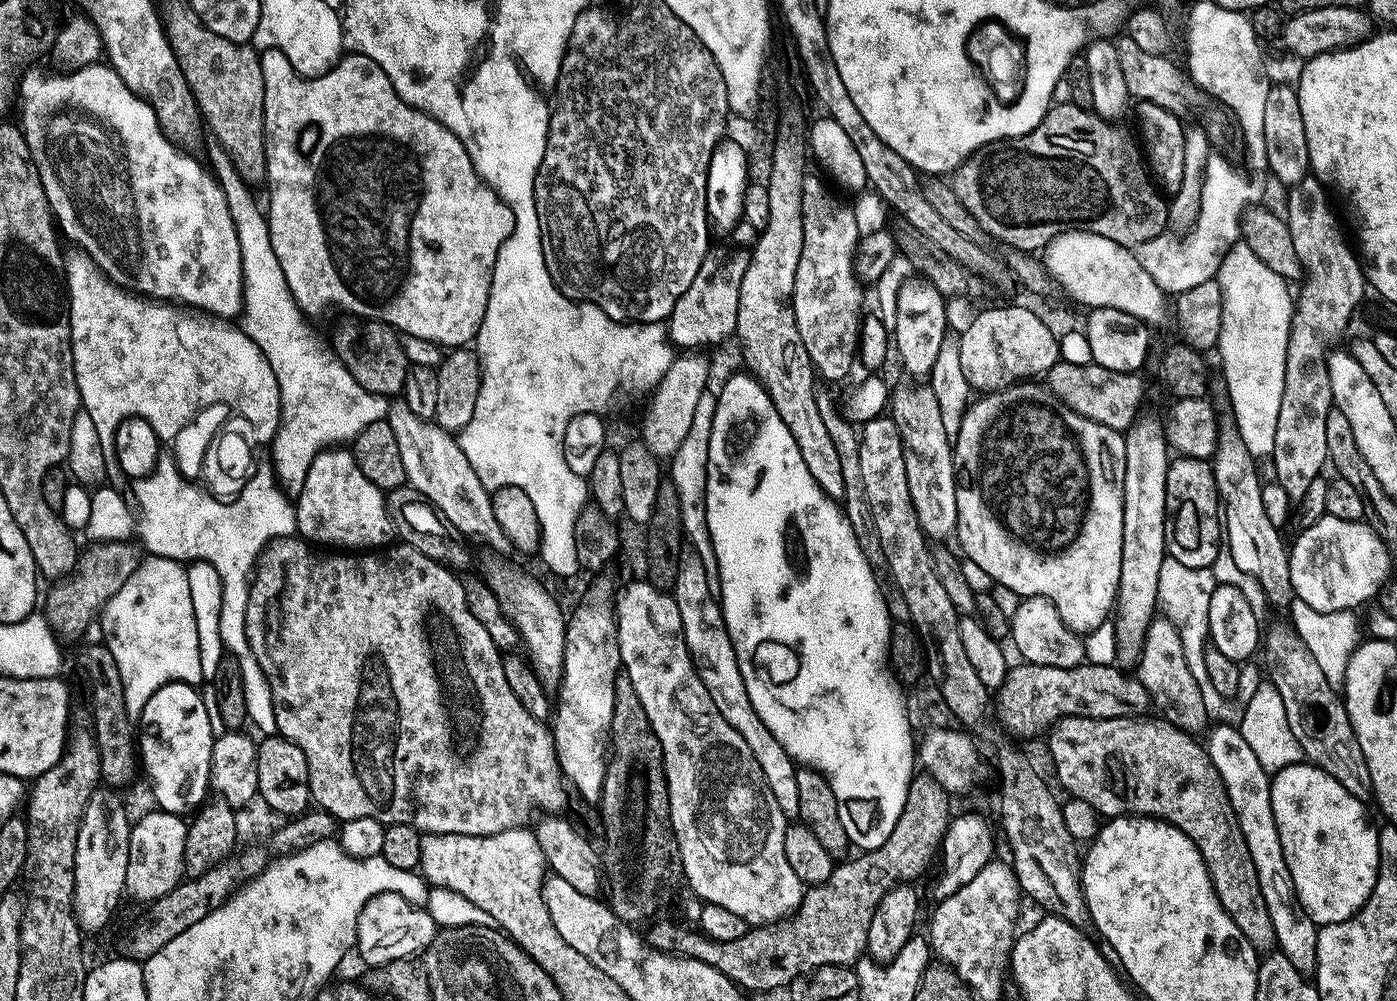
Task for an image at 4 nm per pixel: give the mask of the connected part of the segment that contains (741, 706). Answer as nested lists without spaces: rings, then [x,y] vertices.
[[[712,618],[691,628],[685,628],[684,641],[688,652],[692,655],[696,671],[702,678],[706,678],[706,686],[714,698],[714,706],[718,706],[718,715],[736,725],[738,734],[746,738],[746,746],[750,746],[750,754],[754,754],[758,766],[762,766],[762,774],[770,786],[770,794],[774,794],[774,802],[778,802],[778,810],[782,810],[785,820],[799,821],[802,801],[800,801],[800,784],[796,781],[797,765],[788,757],[778,738],[774,738],[774,734],[766,730],[764,724],[753,722],[756,720],[756,712],[750,706],[744,679],[738,670],[738,658],[734,654],[726,622],[723,618]]]

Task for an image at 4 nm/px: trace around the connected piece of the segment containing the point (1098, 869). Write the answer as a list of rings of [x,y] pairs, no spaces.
[[[1131,814],[1113,816],[1101,827],[1089,848],[1092,849],[1082,860],[1082,879],[1084,897],[1092,915],[1092,928],[1100,931],[1105,942],[1116,951],[1121,969],[1134,958],[1158,958],[1160,934],[1218,934],[1216,938],[1210,938],[1210,942],[1214,940],[1214,944],[1220,942],[1218,946],[1222,946],[1224,934],[1238,930],[1234,918],[1226,914],[1214,890],[1202,854],[1192,839],[1173,824]]]

